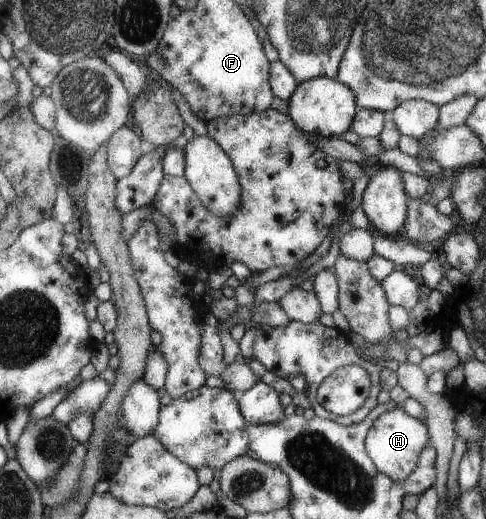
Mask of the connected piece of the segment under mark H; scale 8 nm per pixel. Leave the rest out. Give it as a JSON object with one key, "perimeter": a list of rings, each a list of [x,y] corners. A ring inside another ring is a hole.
{"perimeter":[[[398,406],[381,413],[369,426],[364,438],[364,447],[376,469],[392,481],[403,480],[416,466],[418,456],[428,442],[428,430],[420,420],[404,413]]]}

